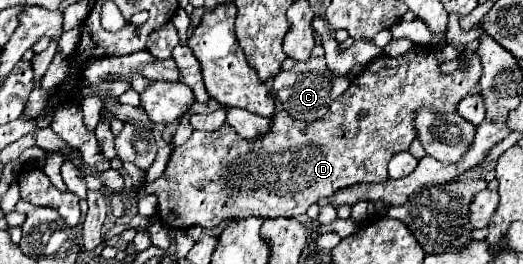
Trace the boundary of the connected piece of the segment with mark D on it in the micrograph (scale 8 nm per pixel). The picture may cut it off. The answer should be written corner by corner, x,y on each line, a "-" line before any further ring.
416,47
400,57
376,57
352,79
348,91
342,93
318,121
300,121
280,111
270,119
270,131
258,139
244,139
226,123
214,133
194,131
184,145
174,149
164,173
150,183
148,189
142,189
138,197
158,197
158,217
166,227
188,229
200,225
214,229
218,223
238,217
298,217
304,215
310,205
330,197
342,187
386,181
390,157
408,149
416,137
412,125
414,111
434,109
438,113
450,113
456,111
462,97
480,93
482,63
478,55
472,55
468,63
466,57
460,55
460,67
454,73
442,73
436,51
436,47

